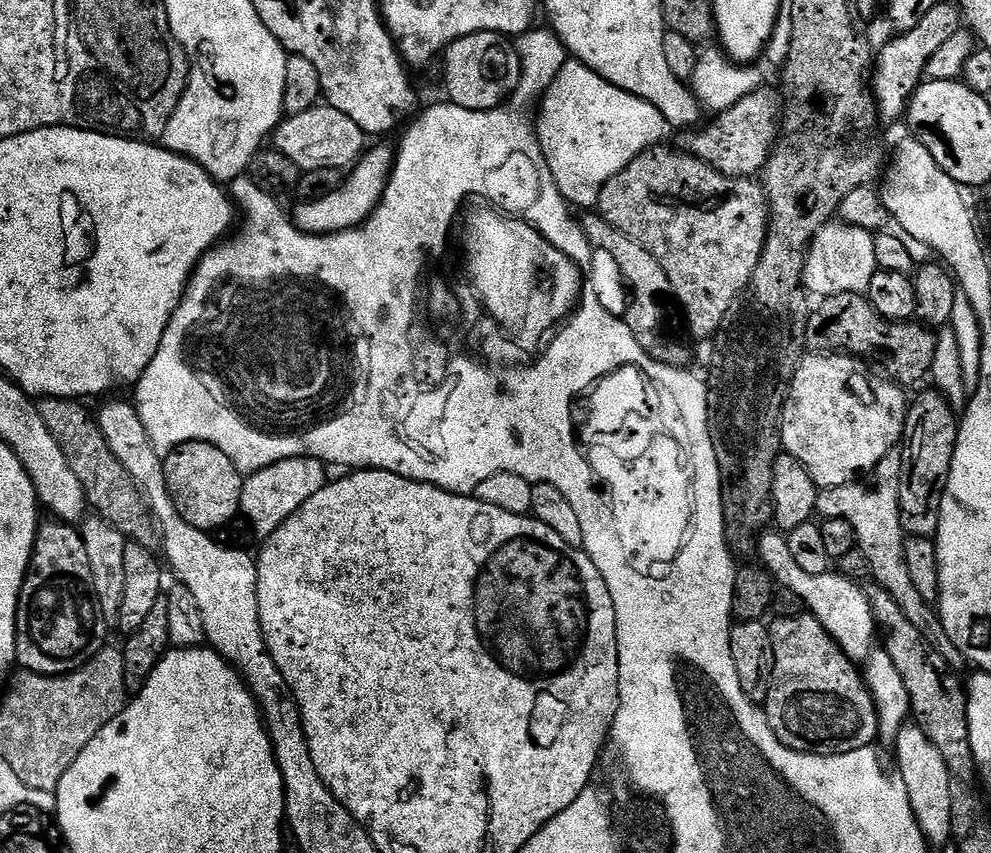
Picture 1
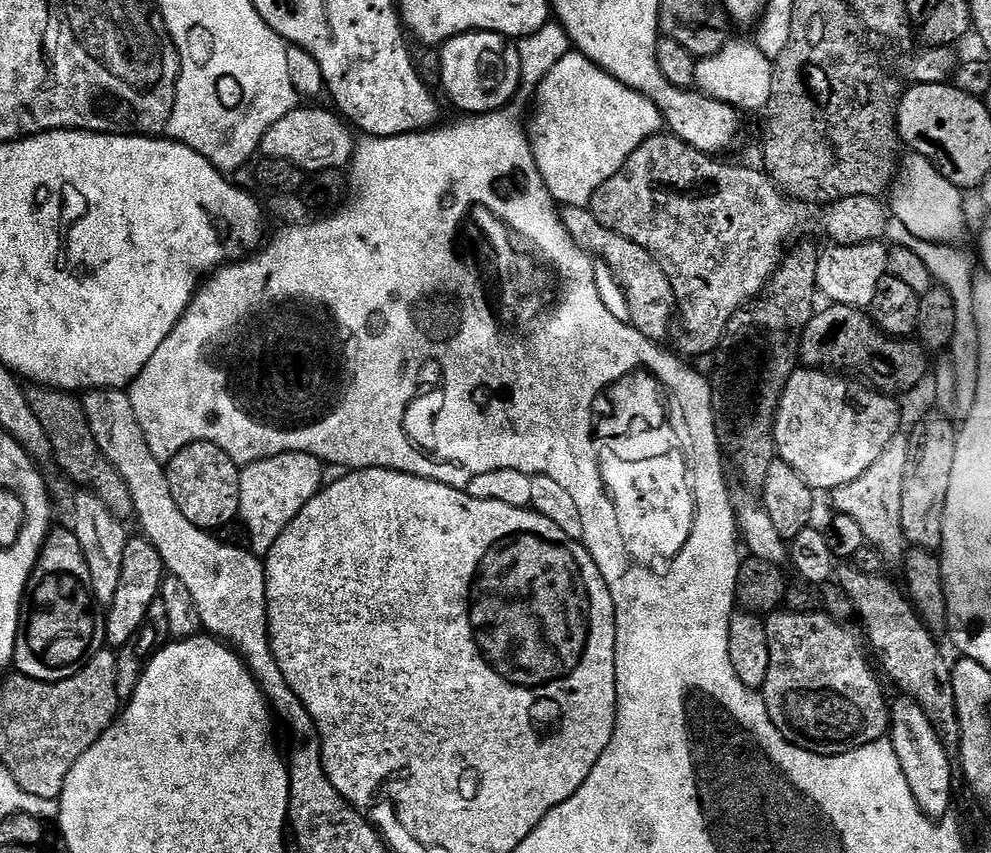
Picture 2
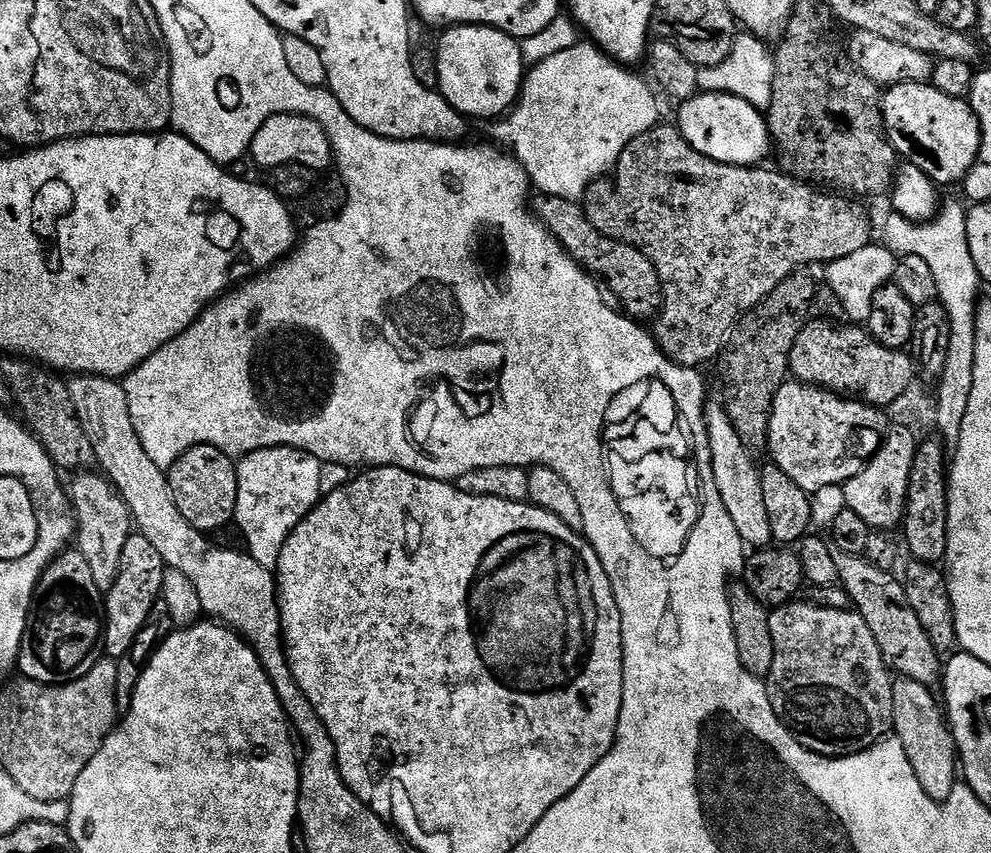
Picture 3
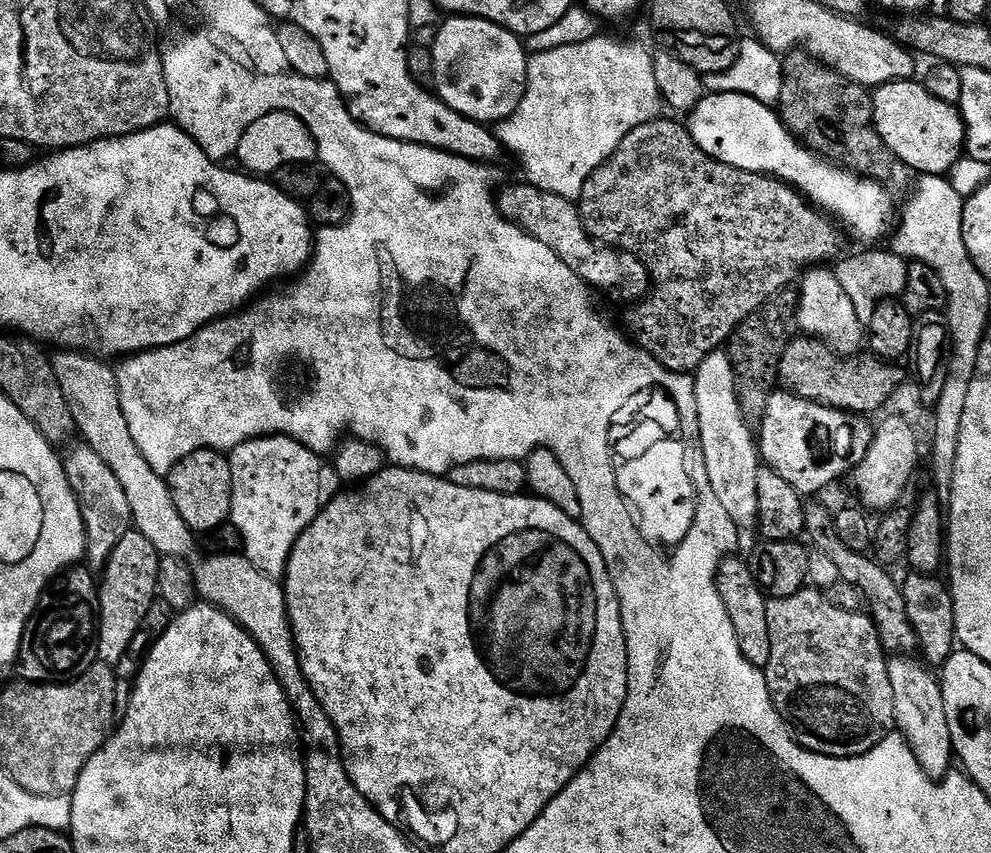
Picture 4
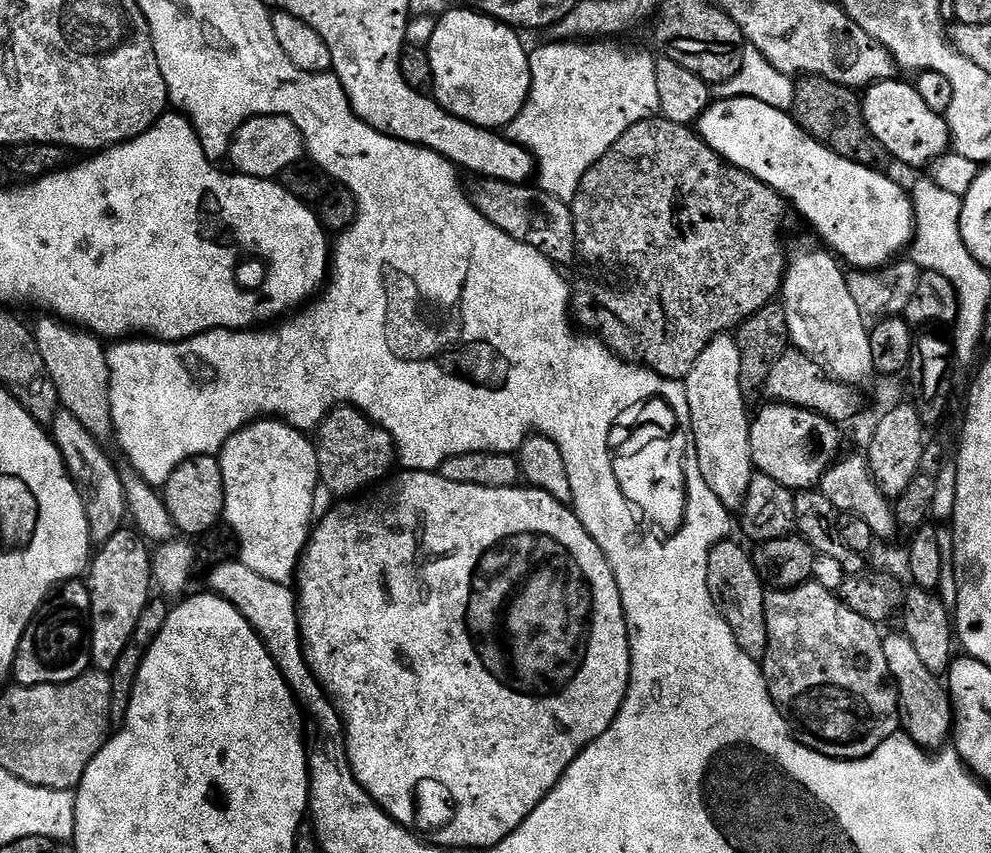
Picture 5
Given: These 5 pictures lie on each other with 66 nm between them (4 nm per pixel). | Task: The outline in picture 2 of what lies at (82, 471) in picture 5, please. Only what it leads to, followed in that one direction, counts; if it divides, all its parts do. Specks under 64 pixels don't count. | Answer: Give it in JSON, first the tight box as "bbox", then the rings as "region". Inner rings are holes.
{"bbox":[72,490,130,606],"region":[[[90,490],[77,491],[76,501],[72,504],[72,523],[82,551],[86,554],[86,566],[90,566],[90,582],[92,592],[96,595],[96,603],[107,606],[114,602],[118,591],[118,582],[122,579],[122,553],[126,550],[126,542],[130,538],[125,521],[114,515]]]}

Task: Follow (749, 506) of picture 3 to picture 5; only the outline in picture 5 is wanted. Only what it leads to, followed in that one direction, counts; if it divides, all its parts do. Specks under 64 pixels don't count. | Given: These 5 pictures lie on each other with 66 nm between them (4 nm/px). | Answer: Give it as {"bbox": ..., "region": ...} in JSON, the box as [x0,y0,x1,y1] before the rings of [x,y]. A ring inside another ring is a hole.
{"bbox":[683,334,754,510],"region":[[[721,334],[698,354],[694,370],[683,381],[690,402],[690,440],[702,474],[718,494],[722,506],[730,510],[744,507],[754,475],[750,450],[750,411],[744,405],[746,393],[740,384],[740,351],[731,335]]]}

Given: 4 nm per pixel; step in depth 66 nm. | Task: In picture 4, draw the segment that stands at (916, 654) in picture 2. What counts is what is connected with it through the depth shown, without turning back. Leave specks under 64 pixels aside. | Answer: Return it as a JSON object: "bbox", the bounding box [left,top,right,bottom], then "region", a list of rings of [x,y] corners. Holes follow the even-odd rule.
{"bbox":[804,503,917,654],"region":[[[809,503],[804,509],[804,527],[807,539],[812,539],[815,551],[826,554],[838,566],[840,579],[856,584],[858,590],[862,590],[866,597],[867,607],[870,609],[872,620],[876,623],[876,629],[880,635],[880,641],[888,654],[912,654],[917,651],[916,631],[910,622],[910,614],[906,614],[906,602],[904,601],[904,589],[891,576],[889,569],[880,564],[871,555],[850,550],[838,538],[835,525],[836,517],[833,509],[828,509],[824,504]]]}

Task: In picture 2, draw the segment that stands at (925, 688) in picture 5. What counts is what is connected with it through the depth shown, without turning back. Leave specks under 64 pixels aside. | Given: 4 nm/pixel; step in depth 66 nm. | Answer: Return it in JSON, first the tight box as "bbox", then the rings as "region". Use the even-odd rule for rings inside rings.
{"bbox":[890,694,954,818],"region":[[[903,694],[897,695],[897,700],[893,699],[890,704],[890,743],[894,746],[896,751],[896,760],[902,762],[902,772],[904,774],[904,782],[910,786],[910,792],[912,794],[912,799],[918,802],[918,806],[921,810],[925,812],[928,817],[941,818],[947,817],[949,813],[953,810],[952,808],[952,764],[954,768],[954,760],[948,757],[948,752],[950,752],[949,745],[945,744],[943,738],[936,733],[935,726],[930,722],[930,718],[926,714],[926,710],[911,696],[905,696]]]}

